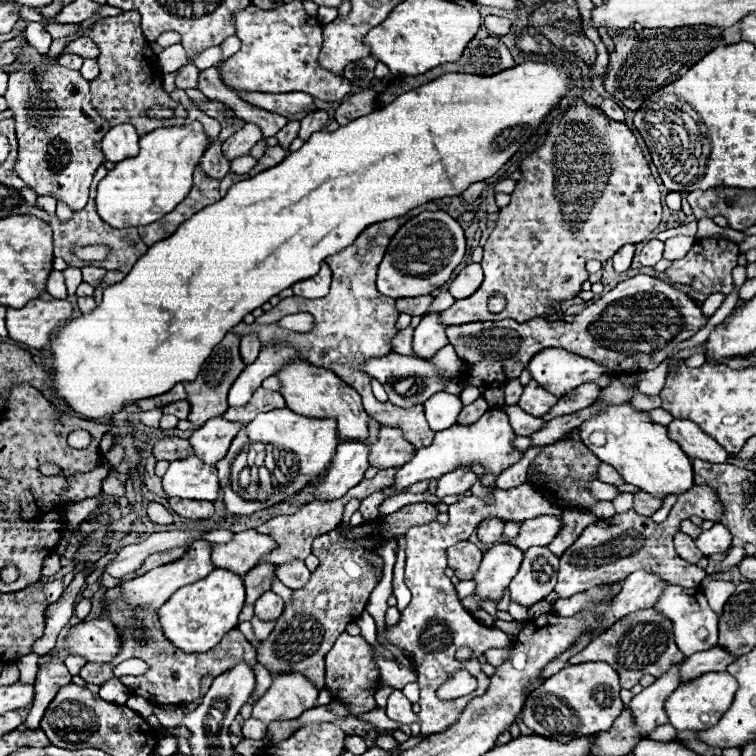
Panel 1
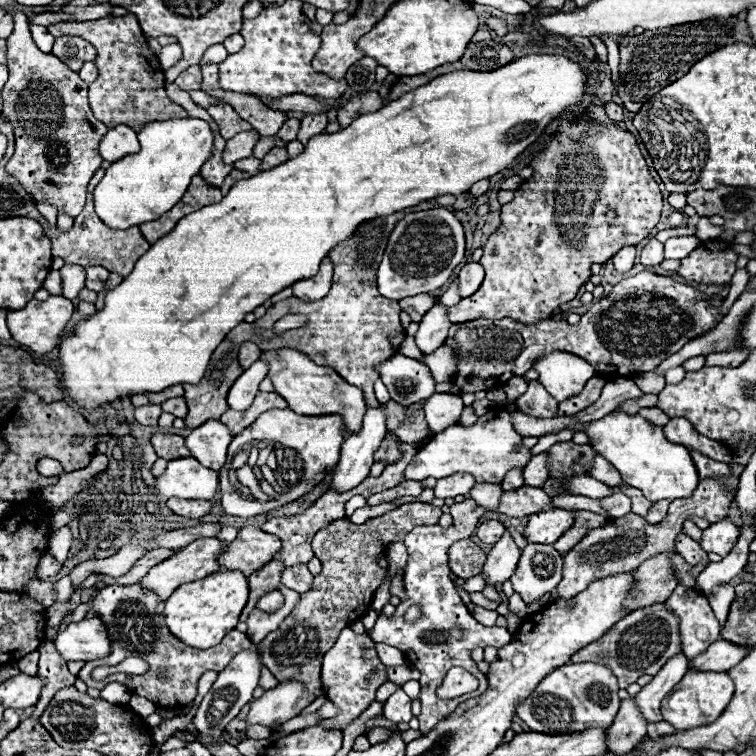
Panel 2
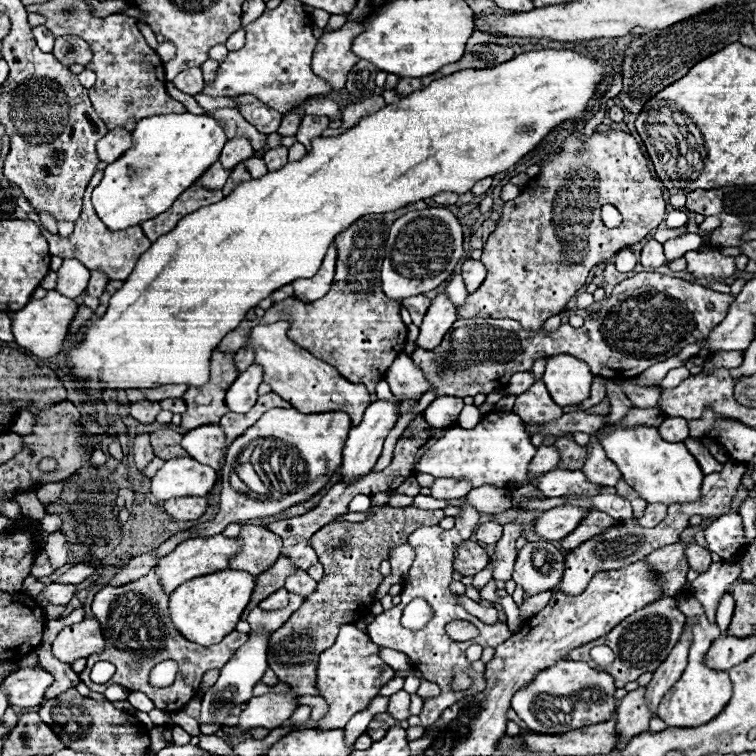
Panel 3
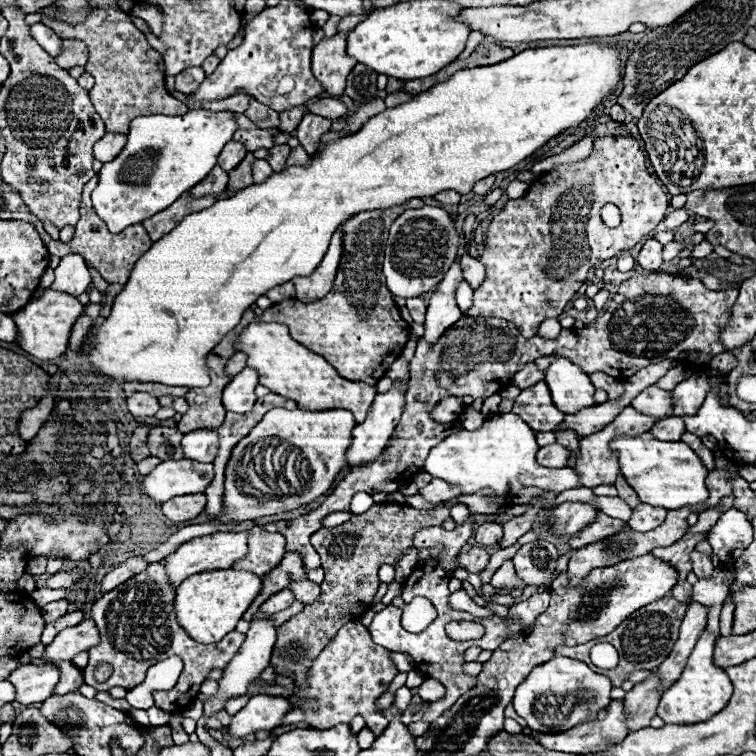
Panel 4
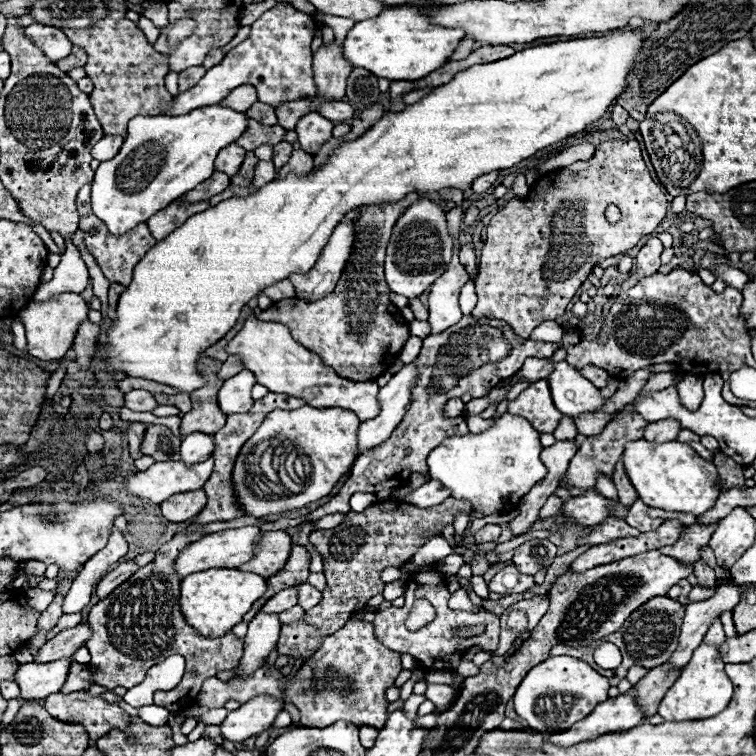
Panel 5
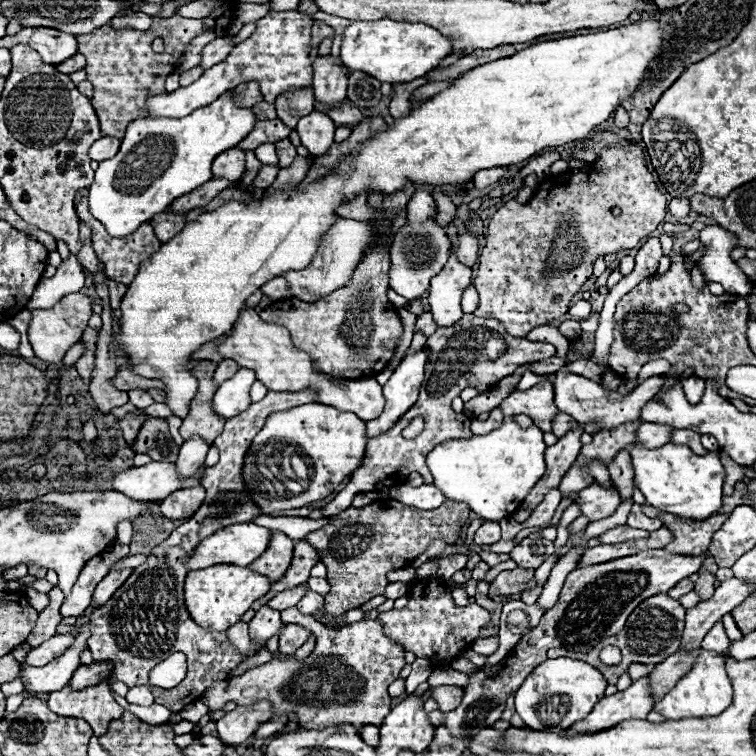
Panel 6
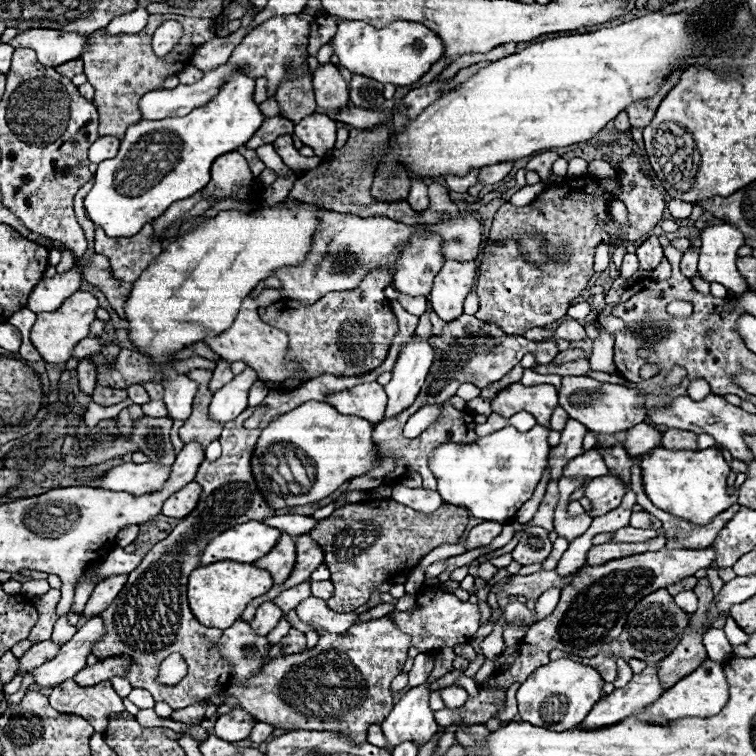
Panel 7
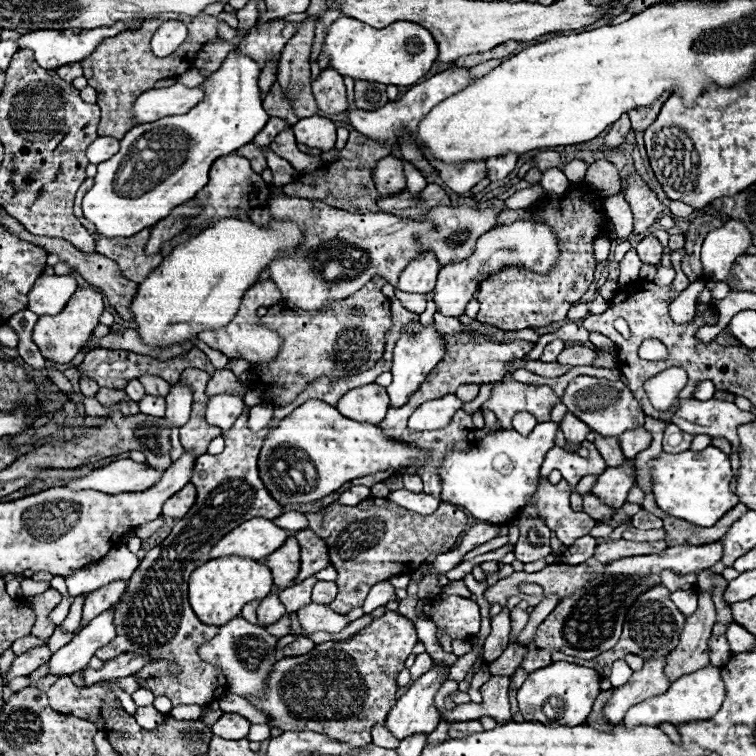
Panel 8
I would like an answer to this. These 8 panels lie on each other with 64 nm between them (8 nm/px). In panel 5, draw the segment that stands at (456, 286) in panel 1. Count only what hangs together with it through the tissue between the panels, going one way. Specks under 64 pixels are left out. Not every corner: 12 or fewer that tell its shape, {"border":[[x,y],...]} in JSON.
{"border":[[462,244],[462,264],[476,276],[474,244]]}

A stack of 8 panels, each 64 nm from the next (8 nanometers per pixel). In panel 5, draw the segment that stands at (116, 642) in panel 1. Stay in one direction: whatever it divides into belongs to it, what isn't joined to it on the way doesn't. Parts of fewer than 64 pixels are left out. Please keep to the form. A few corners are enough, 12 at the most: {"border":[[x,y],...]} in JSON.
{"border":[[88,624],[62,630],[34,654],[34,662],[54,662],[82,648]]}

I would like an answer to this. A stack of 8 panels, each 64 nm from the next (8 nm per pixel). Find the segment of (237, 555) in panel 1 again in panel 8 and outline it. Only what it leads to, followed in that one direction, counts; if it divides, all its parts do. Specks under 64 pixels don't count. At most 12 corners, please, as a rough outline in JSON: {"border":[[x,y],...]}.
{"border":[[294,536],[260,562],[272,570],[276,588],[290,586],[300,572]]}

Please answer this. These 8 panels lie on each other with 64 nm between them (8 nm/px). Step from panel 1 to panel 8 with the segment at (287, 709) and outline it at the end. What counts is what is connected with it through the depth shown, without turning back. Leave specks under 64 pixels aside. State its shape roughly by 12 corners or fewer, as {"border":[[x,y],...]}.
{"border":[[222,714],[212,732],[224,740],[248,736],[250,722],[240,714]]}

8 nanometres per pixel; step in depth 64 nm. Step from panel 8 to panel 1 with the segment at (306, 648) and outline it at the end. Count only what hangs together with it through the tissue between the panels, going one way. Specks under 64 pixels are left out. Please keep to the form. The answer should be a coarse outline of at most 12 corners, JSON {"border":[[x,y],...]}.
{"border":[[434,504],[340,524],[312,542],[320,566],[260,642],[270,672],[324,688],[324,656],[368,604],[368,554]]}

